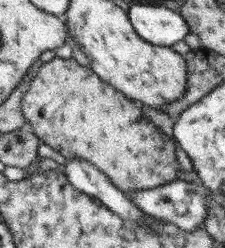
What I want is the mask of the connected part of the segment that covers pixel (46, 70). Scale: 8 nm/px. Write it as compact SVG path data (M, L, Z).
M54 57L41 63L20 104L26 128L35 134L39 141L65 159L87 161L125 195L133 191L147 191L177 180L179 166L176 154L179 151L175 141L170 140L147 120L141 110L133 106L120 91L99 79L90 68L77 64L73 58Z

